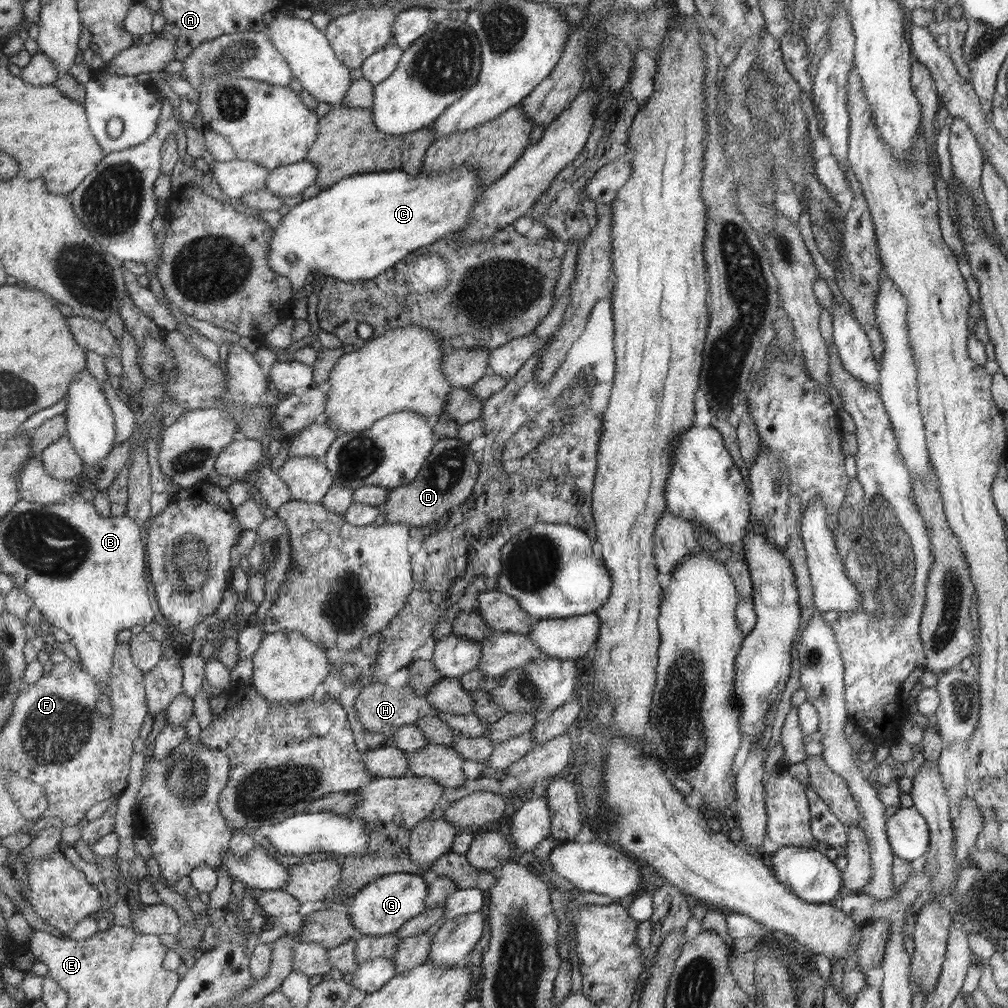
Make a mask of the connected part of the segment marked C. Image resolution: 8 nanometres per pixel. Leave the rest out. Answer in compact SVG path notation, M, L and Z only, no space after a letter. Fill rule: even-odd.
M462 166L417 177L400 170L369 172L339 180L332 186L322 188L316 196L290 207L289 212L281 218L273 232L270 266L274 273L289 278L294 293L316 278L332 277L343 282L373 280L388 268L393 268L394 264L402 262L404 256L416 248L444 242L469 223L469 216L473 215L477 200L489 187L481 186L478 169Z

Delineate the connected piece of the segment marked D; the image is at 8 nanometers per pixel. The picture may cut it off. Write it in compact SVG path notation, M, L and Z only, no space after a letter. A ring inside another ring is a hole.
M456 437L439 440L416 479L404 487L390 489L386 502L380 506L386 523L402 524L430 530L442 518L473 494L481 465L474 459L469 443Z

